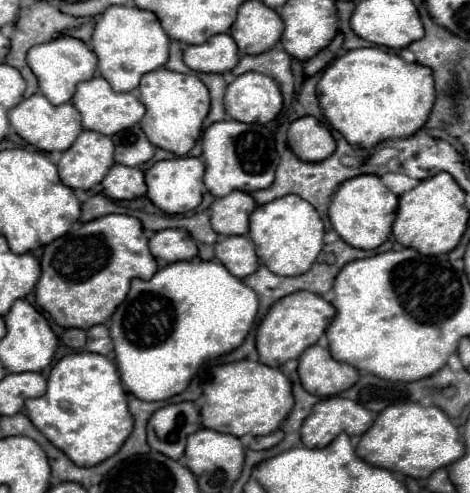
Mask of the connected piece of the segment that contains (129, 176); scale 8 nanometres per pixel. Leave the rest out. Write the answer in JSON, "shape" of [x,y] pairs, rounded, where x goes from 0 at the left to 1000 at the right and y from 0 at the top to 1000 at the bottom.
{"shape":[[[243,335],[230,347],[230,355],[217,363],[217,383],[221,383],[221,396],[243,408],[302,400],[311,396],[306,351],[294,339]]]}

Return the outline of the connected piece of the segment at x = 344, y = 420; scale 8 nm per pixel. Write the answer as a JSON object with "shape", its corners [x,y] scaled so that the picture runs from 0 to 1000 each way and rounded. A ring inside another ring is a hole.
{"shape":[[[698,805],[664,826],[638,882],[651,907],[694,907],[719,878],[770,882],[791,862],[791,842],[766,817],[732,805]]]}

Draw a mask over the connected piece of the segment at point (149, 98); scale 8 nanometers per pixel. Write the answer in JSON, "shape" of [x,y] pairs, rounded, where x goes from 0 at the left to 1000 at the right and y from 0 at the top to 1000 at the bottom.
{"shape":[[[332,140],[298,164],[298,205],[311,217],[311,233],[298,245],[315,286],[370,314],[396,314],[430,274],[434,237],[447,225],[447,193],[434,168],[417,152],[391,152],[362,140]]]}

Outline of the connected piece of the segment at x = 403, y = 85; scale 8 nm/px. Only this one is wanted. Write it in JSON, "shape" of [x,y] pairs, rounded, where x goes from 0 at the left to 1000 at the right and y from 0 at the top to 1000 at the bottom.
{"shape":[[[813,95],[749,99],[728,116],[715,116],[685,148],[677,164],[677,201],[694,245],[706,262],[723,266],[749,298],[783,302],[826,282],[881,274],[902,258],[923,213],[923,160],[919,140],[894,128],[864,128],[847,108],[817,103]]]}

